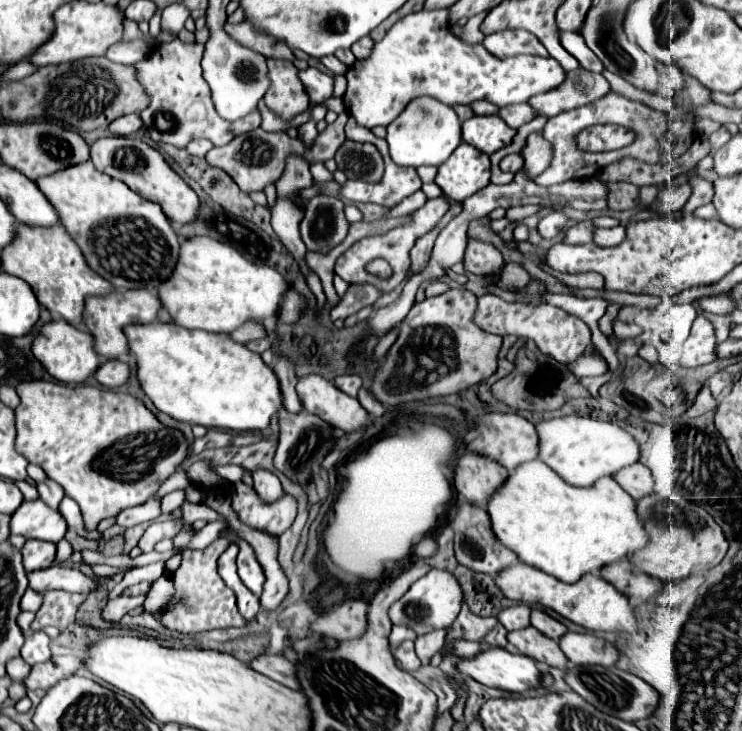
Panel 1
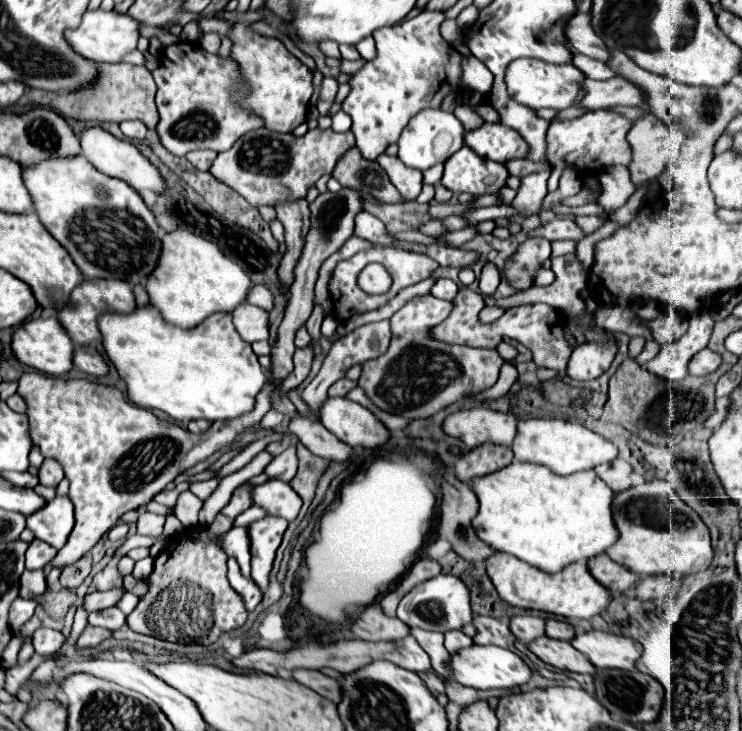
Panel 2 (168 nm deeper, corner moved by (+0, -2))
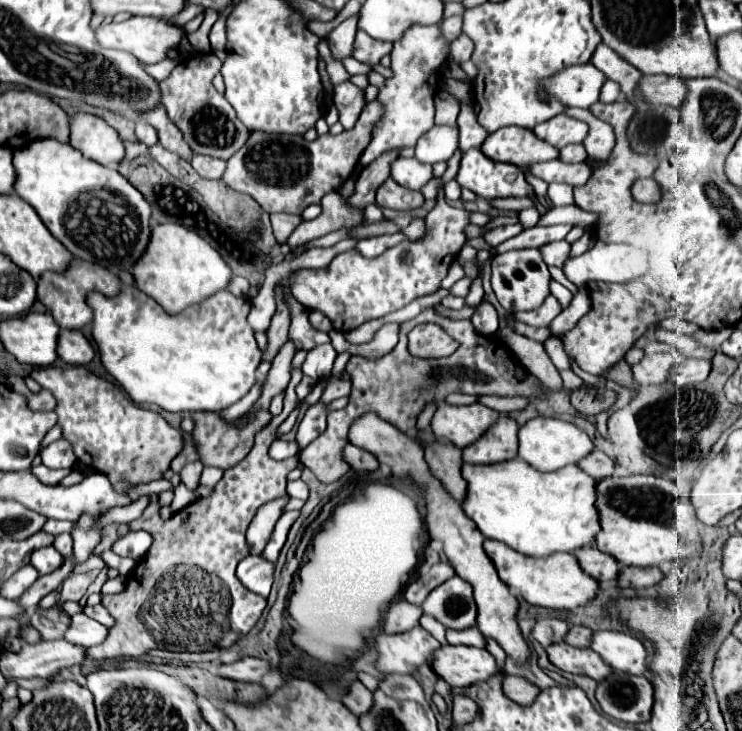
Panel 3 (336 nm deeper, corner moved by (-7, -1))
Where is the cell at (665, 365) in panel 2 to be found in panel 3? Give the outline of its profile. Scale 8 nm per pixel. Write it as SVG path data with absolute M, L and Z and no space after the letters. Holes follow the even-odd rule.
M673 348L661 354L653 354L653 356L645 356L639 364L633 366L633 374L635 380L639 384L665 384L669 380L669 372L675 364L679 364L683 360L683 356L679 352L675 352Z

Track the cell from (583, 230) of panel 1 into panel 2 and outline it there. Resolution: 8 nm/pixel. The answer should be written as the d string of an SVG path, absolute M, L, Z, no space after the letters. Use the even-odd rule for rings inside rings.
M552 241L552 257L574 253L576 241Z

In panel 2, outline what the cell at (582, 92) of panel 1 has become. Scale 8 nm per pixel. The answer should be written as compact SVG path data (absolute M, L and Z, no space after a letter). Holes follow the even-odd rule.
M616 75L608 81L584 81L584 99L578 103L586 109L606 109L616 105L644 107L644 95L640 95L640 87L628 83L628 79Z

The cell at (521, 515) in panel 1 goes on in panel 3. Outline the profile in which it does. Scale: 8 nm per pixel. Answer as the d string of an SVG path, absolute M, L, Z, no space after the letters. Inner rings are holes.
M521 458L511 462L499 462L499 466L463 466L463 478L467 478L467 502L463 502L465 514L477 524L485 538L499 540L509 548L531 556L547 558L555 552L575 552L591 546L601 530L597 512L597 480L585 474L579 466L565 466L557 472L539 472Z

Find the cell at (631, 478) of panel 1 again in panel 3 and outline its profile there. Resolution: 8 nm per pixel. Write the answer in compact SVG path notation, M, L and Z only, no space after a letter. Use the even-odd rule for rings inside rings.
M595 450L591 456L583 458L583 462L579 462L577 466L579 466L583 472L591 474L593 478L597 478L597 480L615 476L615 468L617 468L615 460L611 460L611 458L609 458L605 452L601 452L601 450Z

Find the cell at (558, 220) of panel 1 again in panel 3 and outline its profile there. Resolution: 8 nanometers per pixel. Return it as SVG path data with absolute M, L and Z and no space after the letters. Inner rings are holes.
M539 248L511 250L493 258L493 264L491 264L493 292L497 294L497 300L501 302L501 306L513 314L521 310L539 308L543 300L549 296L549 282L551 282L551 274L547 264L543 262Z

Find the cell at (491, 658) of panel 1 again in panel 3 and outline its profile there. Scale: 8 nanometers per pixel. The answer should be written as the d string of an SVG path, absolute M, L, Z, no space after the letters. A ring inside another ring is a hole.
M441 646L431 656L431 666L439 678L459 688L485 682L499 674L495 658L485 648L475 646Z

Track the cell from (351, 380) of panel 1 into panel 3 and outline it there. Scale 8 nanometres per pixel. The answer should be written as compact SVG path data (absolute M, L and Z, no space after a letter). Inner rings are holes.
M337 380L337 382L331 382L331 384L325 388L321 400L323 400L323 402L333 402L333 400L337 400L337 398L341 398L341 396L349 396L349 394L351 394L351 382L347 382L347 380Z

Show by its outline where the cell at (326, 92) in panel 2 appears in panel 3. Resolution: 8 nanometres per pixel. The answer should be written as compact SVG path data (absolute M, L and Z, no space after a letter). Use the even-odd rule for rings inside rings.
M341 82L335 86L333 92L333 104L339 110L339 122L345 128L353 128L353 124L357 122L361 110L363 110L363 90L359 90L355 84L351 82Z

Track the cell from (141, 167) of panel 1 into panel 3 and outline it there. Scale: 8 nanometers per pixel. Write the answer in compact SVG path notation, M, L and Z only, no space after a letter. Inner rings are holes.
M93 114L71 116L71 146L109 168L117 168L125 160L125 146L117 130Z

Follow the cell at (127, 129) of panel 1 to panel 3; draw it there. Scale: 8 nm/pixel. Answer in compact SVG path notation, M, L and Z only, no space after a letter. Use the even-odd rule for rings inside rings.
M143 120L137 122L137 130L135 130L135 134L137 134L139 142L143 142L143 144L147 144L147 146L157 144L157 130L155 130L151 124L143 122Z

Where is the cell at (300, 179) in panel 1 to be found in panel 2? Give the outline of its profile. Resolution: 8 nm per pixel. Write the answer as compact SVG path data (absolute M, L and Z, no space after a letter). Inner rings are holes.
M292 201L292 203L280 203L276 207L278 221L284 225L286 235L286 253L278 267L278 279L282 289L286 291L290 283L294 281L294 267L302 255L304 239L310 227L310 215L308 215L308 201Z

